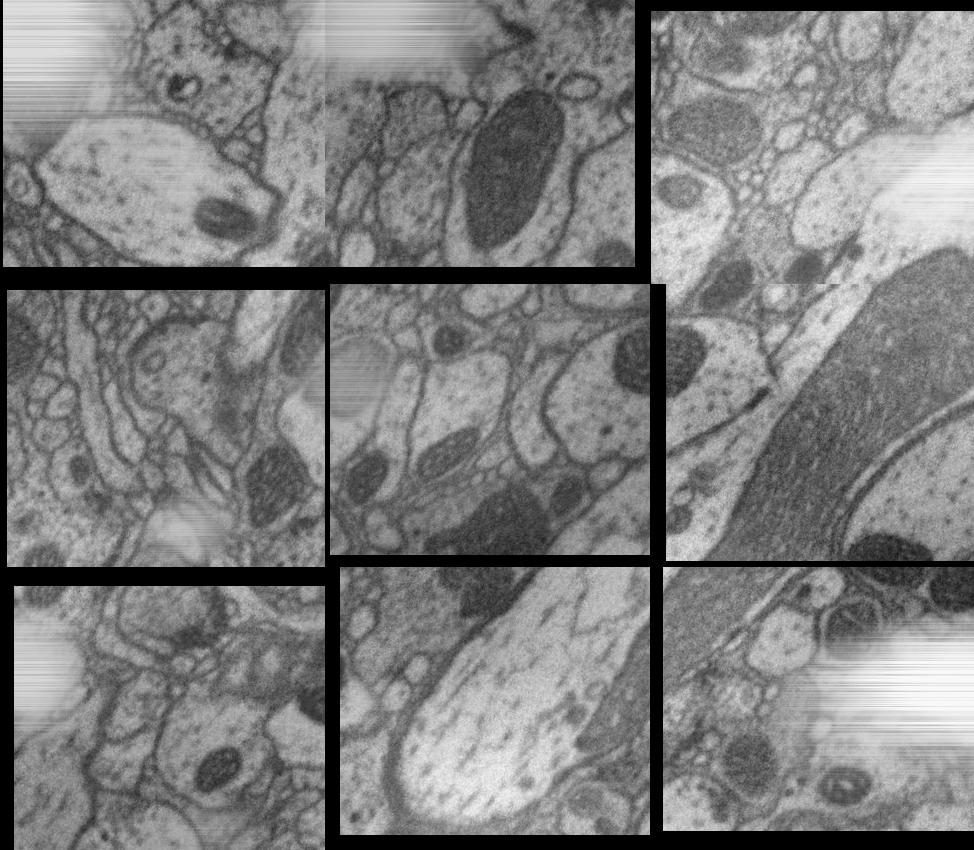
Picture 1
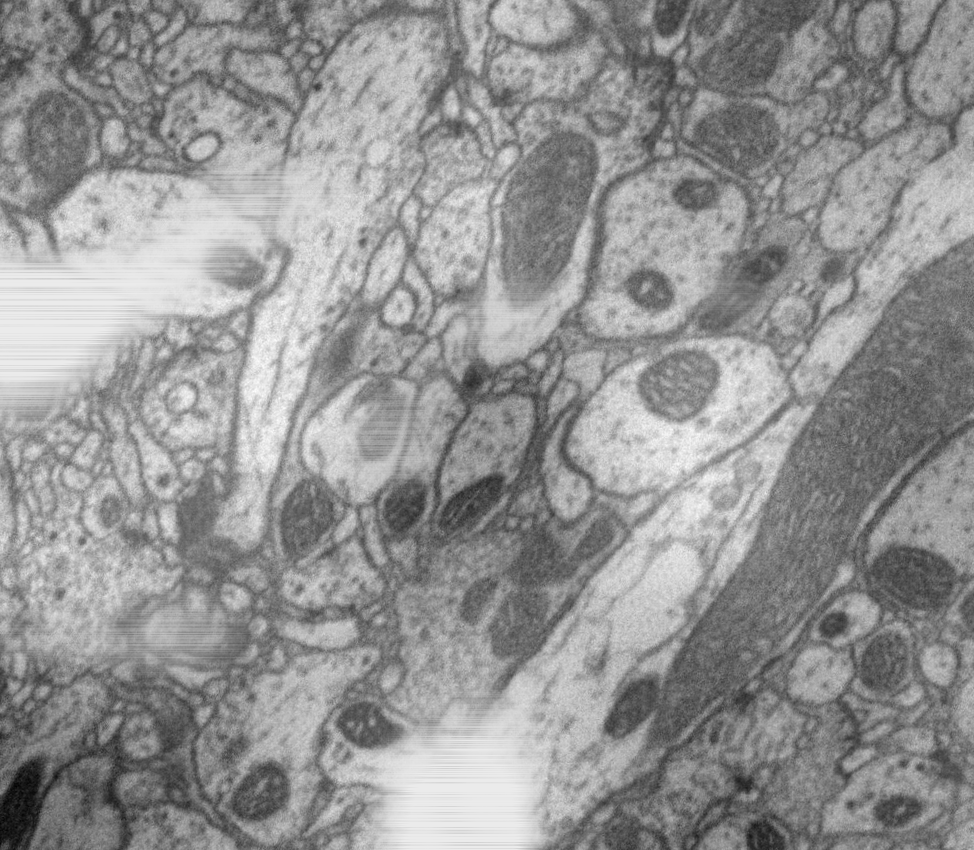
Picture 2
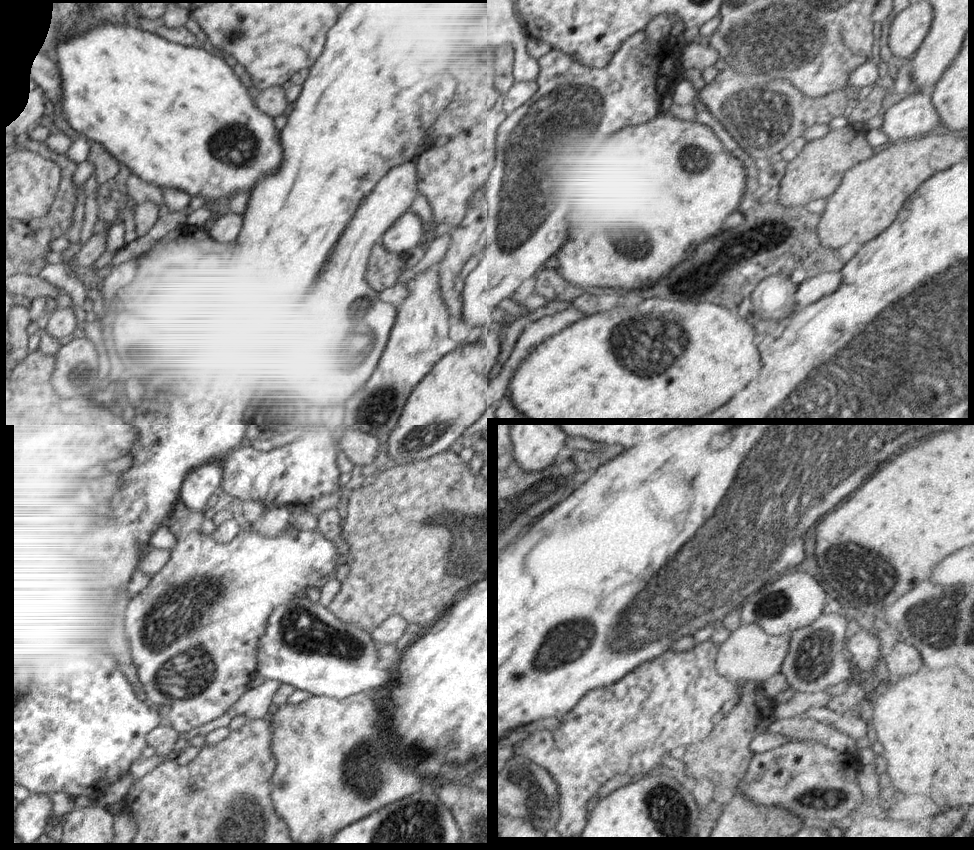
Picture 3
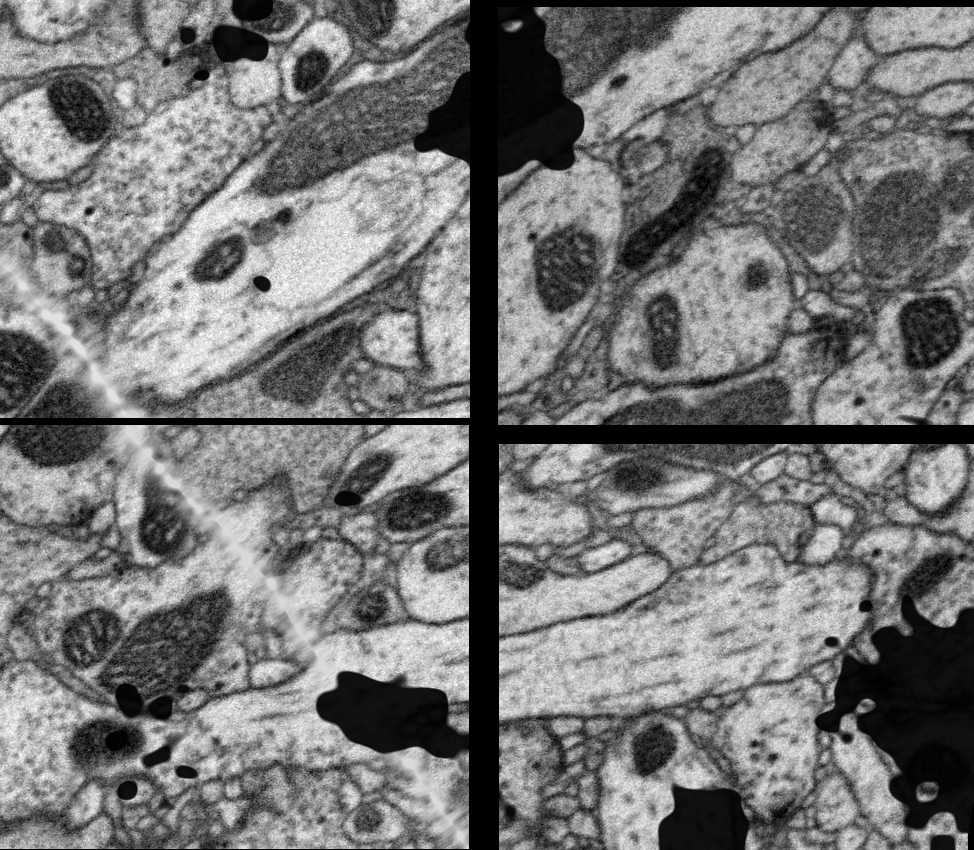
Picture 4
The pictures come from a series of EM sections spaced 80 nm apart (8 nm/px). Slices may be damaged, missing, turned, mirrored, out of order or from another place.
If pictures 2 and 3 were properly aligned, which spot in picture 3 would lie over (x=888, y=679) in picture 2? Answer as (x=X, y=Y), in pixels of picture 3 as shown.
(x=818, y=668)

